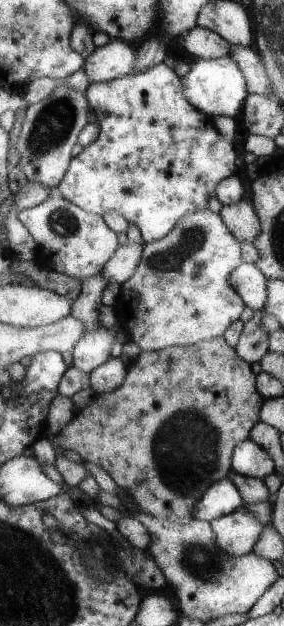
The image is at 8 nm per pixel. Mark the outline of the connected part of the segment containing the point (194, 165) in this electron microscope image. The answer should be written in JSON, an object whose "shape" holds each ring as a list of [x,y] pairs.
{"shape":[[[166,62],[153,65],[151,69],[144,72],[134,72],[131,75],[120,77],[119,79],[107,83],[94,83],[86,90],[92,109],[96,112],[100,120],[103,131],[98,140],[89,144],[84,150],[75,156],[64,182],[59,186],[59,190],[64,198],[71,200],[74,204],[80,205],[84,210],[104,216],[107,212],[118,211],[124,213],[130,222],[136,224],[142,230],[142,236],[147,243],[151,243],[166,238],[180,221],[188,215],[200,212],[210,211],[210,202],[212,198],[217,197],[217,190],[220,183],[234,176],[238,172],[238,150],[234,140],[218,132],[214,123],[214,118],[210,118],[208,113],[204,113],[187,100],[183,77],[178,76],[174,68],[170,68]]]}

